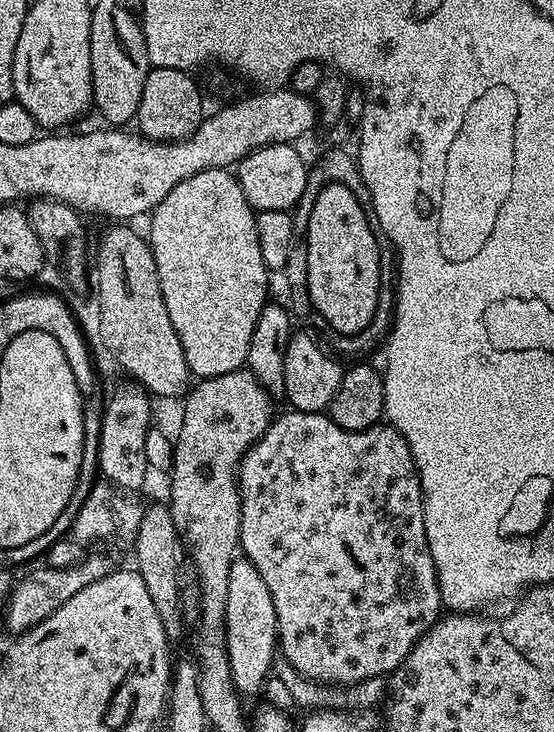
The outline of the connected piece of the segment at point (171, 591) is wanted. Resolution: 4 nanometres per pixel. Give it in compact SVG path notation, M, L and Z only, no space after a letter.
M164 503L147 505L143 512L142 520L132 541L134 547L135 571L140 573L140 577L149 591L150 598L153 599L154 608L158 611L158 616L162 618L163 628L170 640L176 640L182 632L182 618L180 616L180 562L178 560L178 550L180 551L180 539L177 528L174 526L171 509Z

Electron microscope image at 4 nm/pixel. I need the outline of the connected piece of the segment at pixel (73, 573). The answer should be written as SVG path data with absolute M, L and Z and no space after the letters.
M89 551L84 559L75 564L73 568L41 566L33 572L26 573L21 580L17 579L13 583L12 591L8 593L7 605L3 609L3 612L5 611L4 620L8 623L9 630L12 634L29 632L31 628L38 626L38 622L50 618L50 614L58 610L58 606L70 602L70 598L74 598L74 594L78 594L82 586L90 586L90 582L109 576L111 572L117 571L117 568L118 564L110 553Z

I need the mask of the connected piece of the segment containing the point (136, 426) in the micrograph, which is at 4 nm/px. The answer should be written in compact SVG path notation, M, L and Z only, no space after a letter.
M139 387L120 388L113 396L107 397L100 431L100 472L107 483L121 490L140 488L144 479L150 475L150 467L146 460L146 434L152 420L153 401Z

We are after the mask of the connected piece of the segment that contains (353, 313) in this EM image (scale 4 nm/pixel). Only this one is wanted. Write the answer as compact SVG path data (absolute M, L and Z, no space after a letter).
M347 183L324 185L318 198L314 198L314 210L310 210L306 234L306 274L312 307L325 320L327 327L346 336L362 332L375 316L379 294L379 262L382 259L380 244L376 241L377 229L365 205L364 208L360 205L359 198L348 187Z

